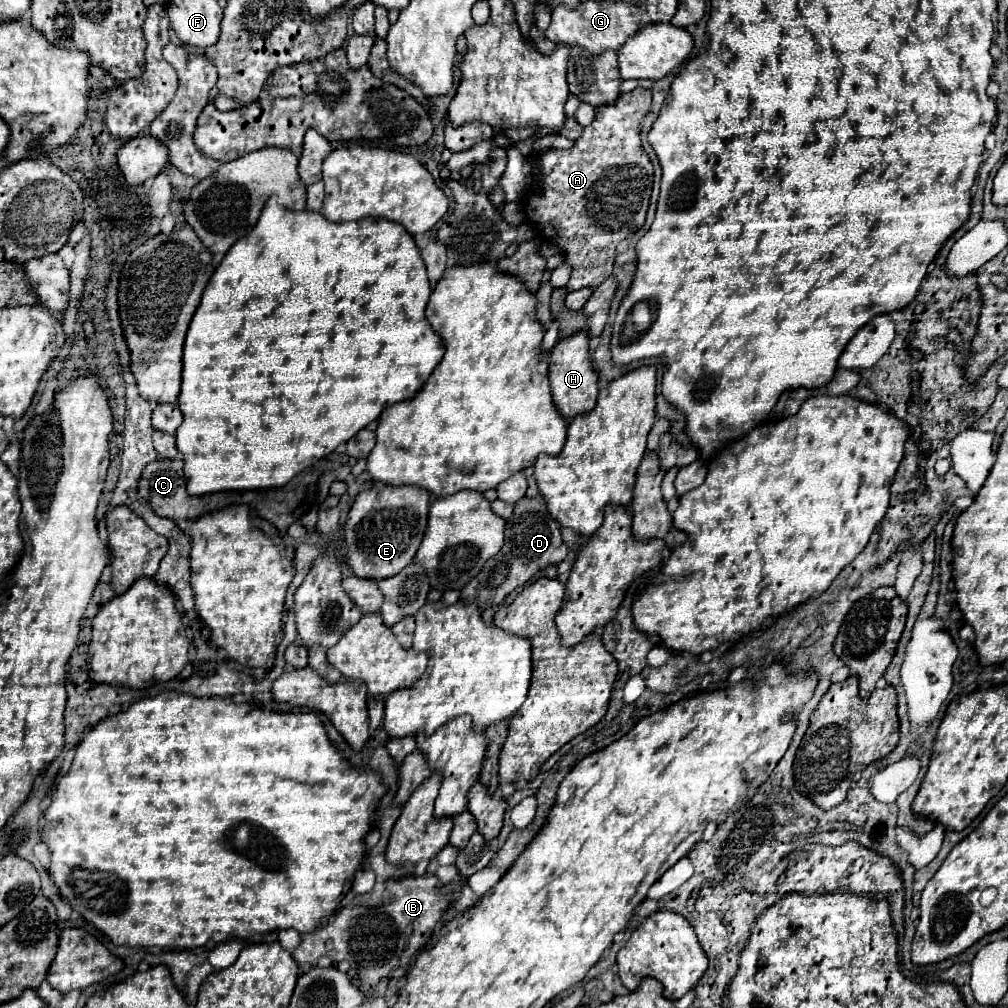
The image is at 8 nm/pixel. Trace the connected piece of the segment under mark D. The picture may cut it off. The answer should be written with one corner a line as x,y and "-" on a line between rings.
522,498
520,502
514,504
512,516
506,520
506,534
504,534
504,546
496,556
492,556
484,566
478,576
468,582
462,590
462,598
468,600
468,594
472,596
470,600
482,602
482,606
490,606
492,598
500,598
500,602
516,588
522,588
528,584
534,574
540,568
546,568
550,564
558,564
566,558
568,546
562,542
560,536
560,524
550,516
546,510
546,500
544,498

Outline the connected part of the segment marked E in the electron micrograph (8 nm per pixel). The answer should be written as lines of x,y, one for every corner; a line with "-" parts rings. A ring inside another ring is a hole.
372,486
362,490
344,524
348,566
356,576
382,580
408,566
422,542
428,520
430,494
420,486

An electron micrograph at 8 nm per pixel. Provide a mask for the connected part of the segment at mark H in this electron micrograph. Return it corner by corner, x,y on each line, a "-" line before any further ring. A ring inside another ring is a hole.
580,330
568,338
560,338
550,352
550,386
554,392
554,404
568,420
576,414
590,412
598,396
598,372
590,360
588,338
588,330

